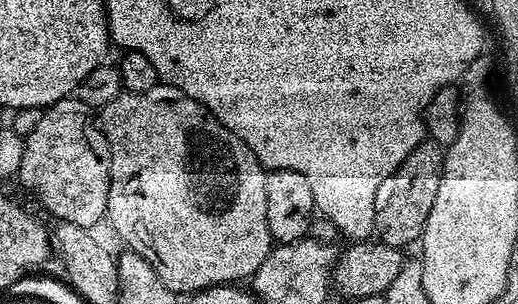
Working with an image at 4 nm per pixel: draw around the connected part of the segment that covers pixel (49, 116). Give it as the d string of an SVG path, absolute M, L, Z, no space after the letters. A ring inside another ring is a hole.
M77 96L60 100L55 106L47 106L40 116L40 124L36 124L32 133L25 135L24 141L26 147L16 175L17 181L22 181L23 188L34 193L35 200L54 220L94 228L98 221L106 218L110 187L110 145L89 107Z

